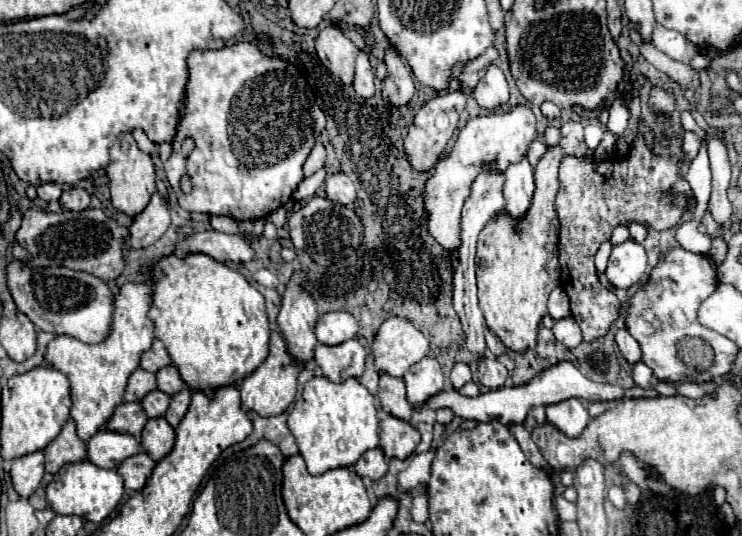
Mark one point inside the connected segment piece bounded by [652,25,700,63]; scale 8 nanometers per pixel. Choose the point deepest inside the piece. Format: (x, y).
(670, 42)

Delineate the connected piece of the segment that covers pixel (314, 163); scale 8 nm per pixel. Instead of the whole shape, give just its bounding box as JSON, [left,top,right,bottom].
[304,143,326,177]

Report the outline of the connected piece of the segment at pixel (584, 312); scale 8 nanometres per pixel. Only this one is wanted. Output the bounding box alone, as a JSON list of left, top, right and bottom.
[554,139,692,341]

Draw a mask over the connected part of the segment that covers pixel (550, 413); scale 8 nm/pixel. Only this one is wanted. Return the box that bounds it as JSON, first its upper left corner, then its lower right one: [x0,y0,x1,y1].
[546,399,590,437]

